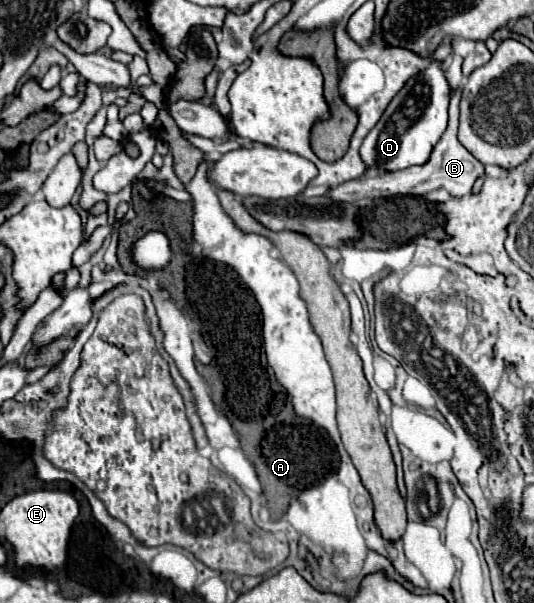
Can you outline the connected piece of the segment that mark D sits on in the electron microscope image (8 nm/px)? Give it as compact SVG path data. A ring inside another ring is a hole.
M432 60L428 68L412 76L404 84L404 88L392 98L382 118L368 132L360 148L360 158L366 168L378 168L380 172L396 172L410 166L424 166L430 160L434 146L438 144L448 126L450 84L444 72L444 62Z

